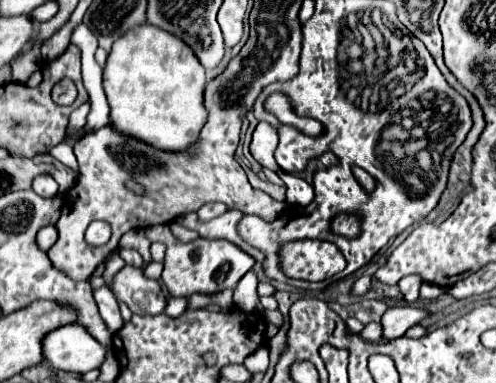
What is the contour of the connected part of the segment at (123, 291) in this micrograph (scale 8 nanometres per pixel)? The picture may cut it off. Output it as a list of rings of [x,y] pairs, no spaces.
[[[124,265],[108,285],[112,295],[126,303],[134,315],[156,315],[166,307],[162,287],[158,281],[144,277],[142,269]]]

